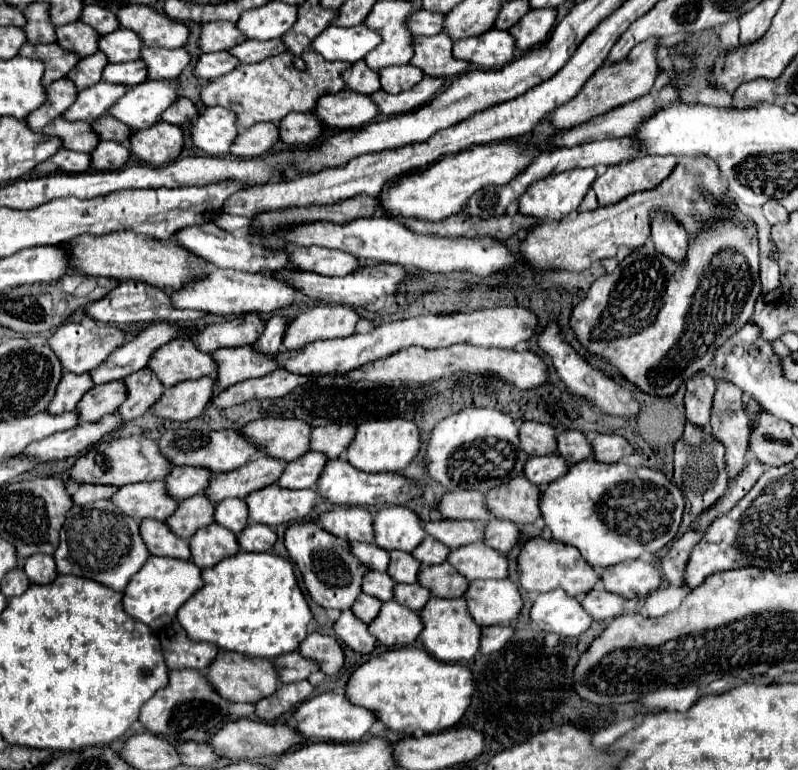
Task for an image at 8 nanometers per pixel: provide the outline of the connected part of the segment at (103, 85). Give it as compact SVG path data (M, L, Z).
M99 81L97 85L79 91L77 101L63 113L67 121L95 121L95 119L69 119L69 117L101 117L109 111L119 97L127 93L127 85L115 85L109 81Z

